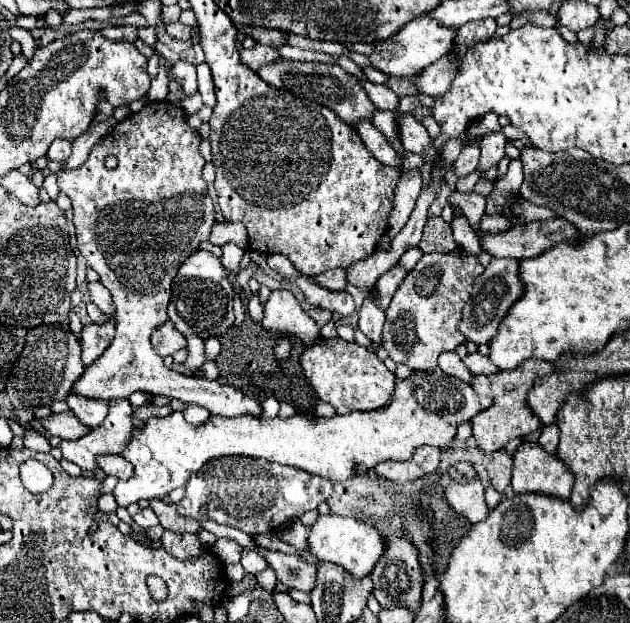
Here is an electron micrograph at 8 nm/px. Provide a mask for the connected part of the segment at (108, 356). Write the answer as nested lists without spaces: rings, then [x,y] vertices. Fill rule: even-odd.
[[[162,100],[162,102],[148,102],[140,112],[130,114],[126,120],[118,122],[118,124],[114,126],[114,130],[112,130],[110,134],[106,134],[106,136],[92,148],[92,152],[90,152],[86,164],[82,164],[82,166],[76,168],[76,170],[64,170],[64,172],[58,174],[58,186],[60,186],[60,190],[66,192],[66,194],[70,196],[70,200],[72,200],[72,210],[74,210],[74,220],[72,220],[72,222],[74,222],[74,226],[76,226],[76,238],[78,238],[78,240],[76,240],[76,246],[78,246],[80,254],[86,258],[88,266],[90,266],[94,272],[98,272],[100,282],[110,290],[112,300],[114,300],[114,304],[116,304],[116,336],[114,336],[110,348],[108,348],[94,364],[90,364],[90,366],[84,370],[84,374],[78,378],[76,386],[72,386],[72,392],[74,392],[74,394],[80,394],[80,396],[84,396],[84,398],[94,398],[94,400],[128,398],[132,392],[146,392],[146,394],[152,394],[152,396],[164,394],[164,396],[170,396],[170,398],[178,398],[178,400],[182,400],[182,402],[186,402],[186,404],[202,406],[202,408],[206,408],[212,416],[228,416],[228,418],[236,418],[236,416],[244,416],[244,414],[248,414],[248,416],[262,416],[262,404],[260,404],[256,398],[246,396],[242,390],[232,388],[232,386],[228,386],[228,384],[210,382],[210,380],[198,378],[198,376],[182,376],[182,374],[178,374],[178,372],[166,368],[164,362],[162,362],[162,358],[154,352],[154,348],[152,348],[152,344],[150,344],[150,334],[152,334],[152,330],[156,330],[158,326],[162,326],[162,324],[168,320],[168,316],[166,316],[166,306],[168,306],[168,300],[170,300],[170,284],[172,284],[172,280],[174,280],[178,268],[184,264],[184,260],[186,260],[190,254],[194,254],[194,252],[198,250],[198,244],[200,244],[202,240],[208,240],[210,230],[212,230],[212,226],[214,226],[214,222],[216,222],[216,218],[214,218],[214,214],[216,214],[214,202],[212,202],[212,198],[210,198],[210,194],[208,194],[208,184],[202,180],[202,168],[204,168],[206,162],[204,162],[204,158],[200,156],[200,150],[198,150],[200,142],[202,142],[200,134],[198,134],[194,128],[190,128],[184,110],[182,110],[178,104],[172,104],[172,102],[168,102],[168,100]],[[108,154],[116,156],[116,160],[118,160],[118,166],[116,166],[114,170],[108,170],[108,168],[104,166],[104,158],[106,158]]]

